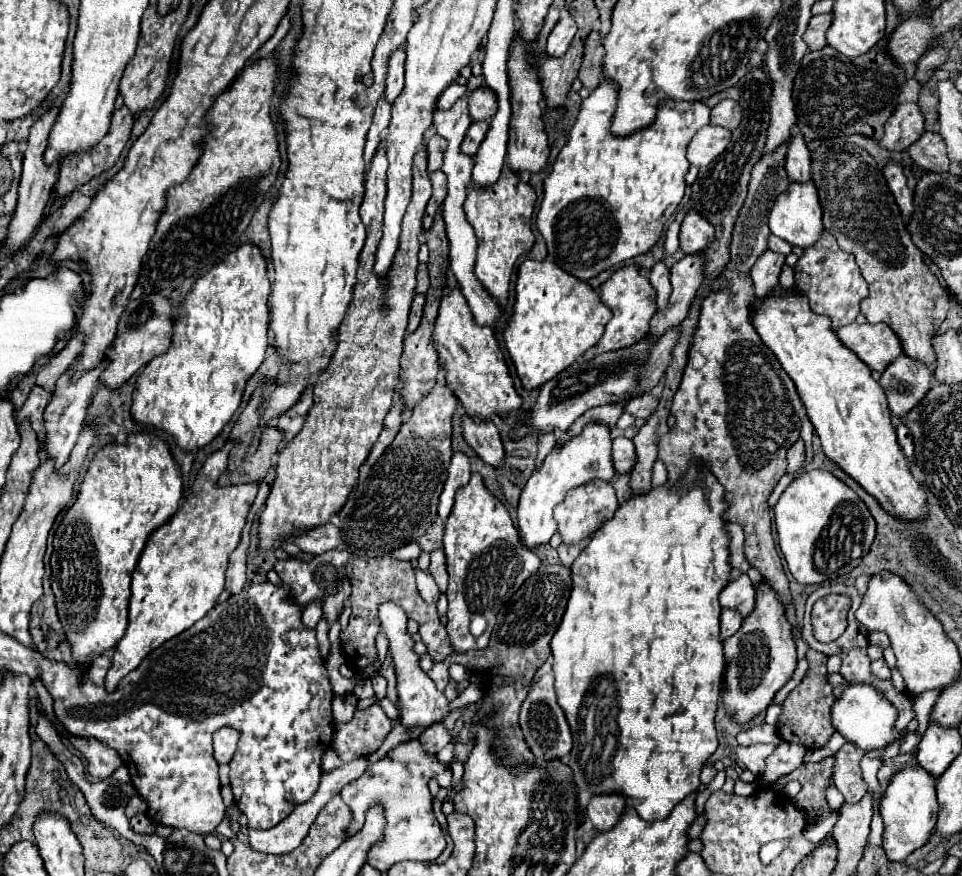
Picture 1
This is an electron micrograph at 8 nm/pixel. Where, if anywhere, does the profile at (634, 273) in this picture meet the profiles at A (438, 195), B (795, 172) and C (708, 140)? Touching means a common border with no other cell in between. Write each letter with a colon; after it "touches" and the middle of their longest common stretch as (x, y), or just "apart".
A: apart
B: apart
C: apart

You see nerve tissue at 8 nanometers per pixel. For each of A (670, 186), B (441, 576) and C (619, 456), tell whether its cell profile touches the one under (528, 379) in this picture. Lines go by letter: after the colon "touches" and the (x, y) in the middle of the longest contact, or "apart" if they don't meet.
A: touches (565, 270)
B: apart
C: apart

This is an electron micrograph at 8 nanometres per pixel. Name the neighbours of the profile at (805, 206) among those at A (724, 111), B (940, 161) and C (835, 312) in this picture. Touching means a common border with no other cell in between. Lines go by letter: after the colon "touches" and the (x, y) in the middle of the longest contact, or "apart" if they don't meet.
A: apart
B: apart
C: touches (817, 242)

